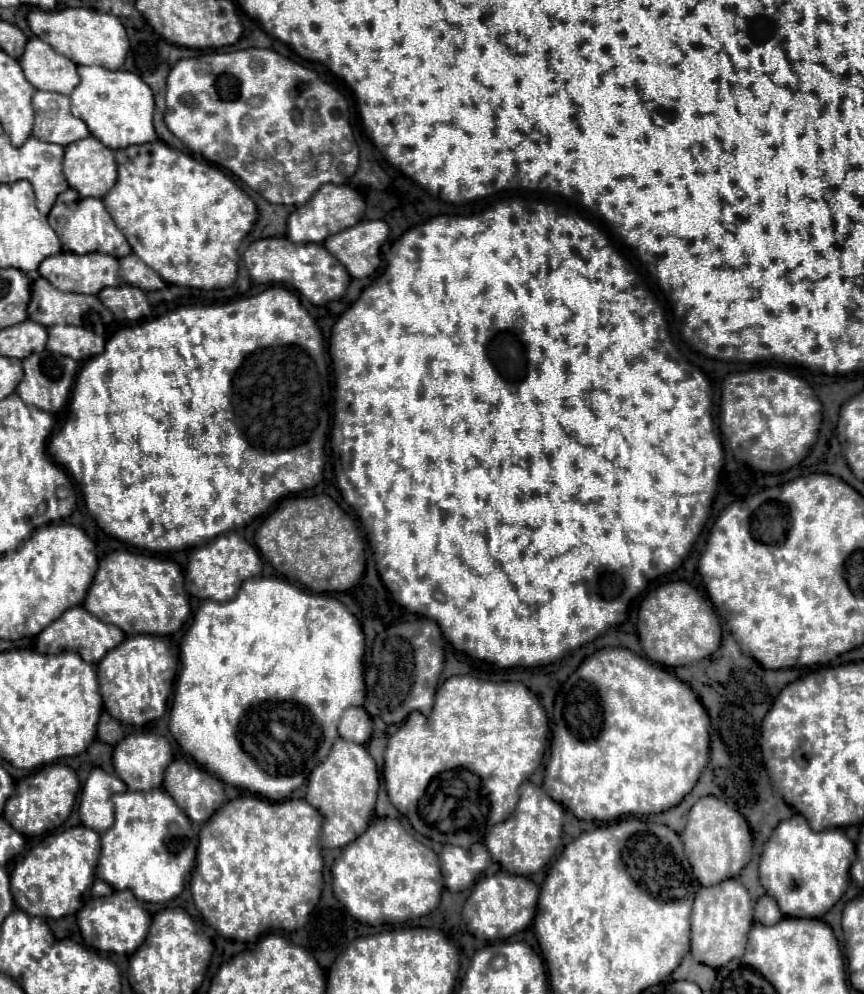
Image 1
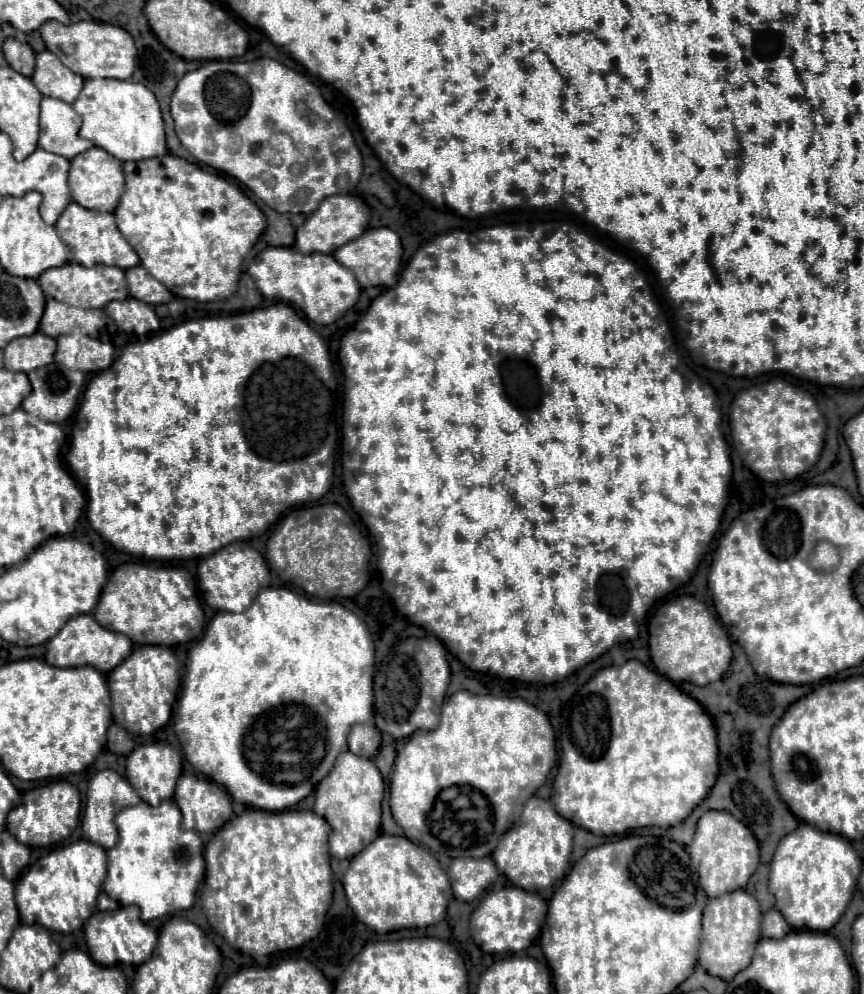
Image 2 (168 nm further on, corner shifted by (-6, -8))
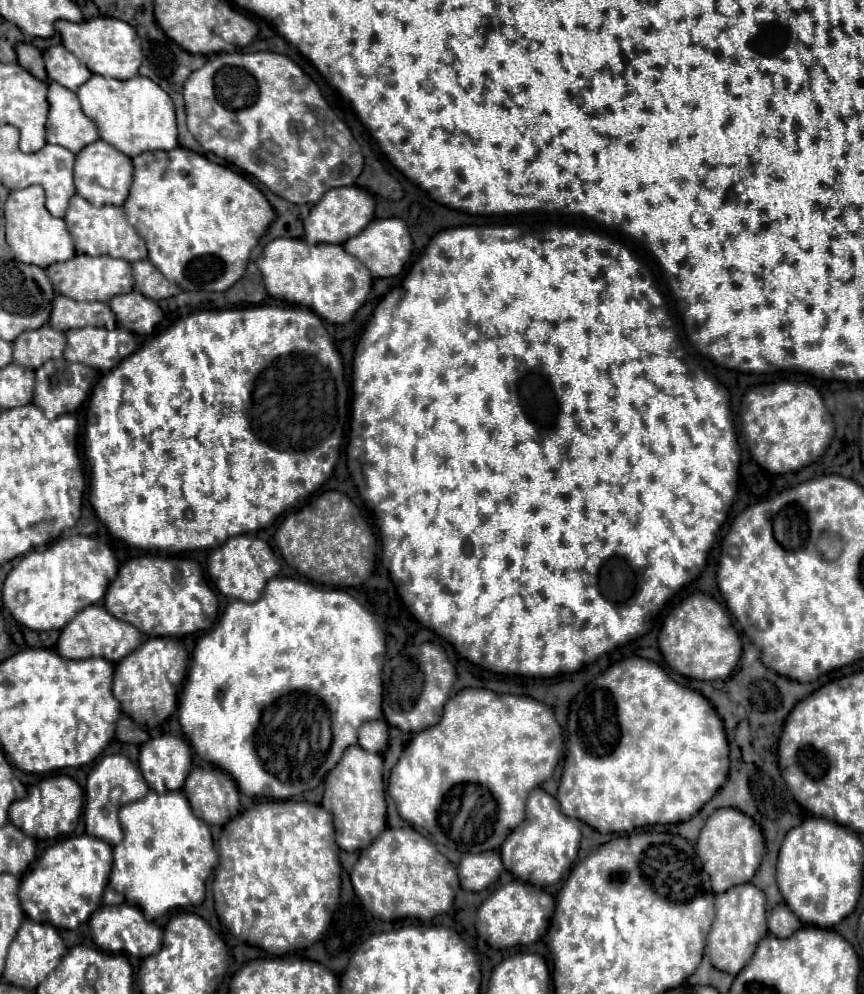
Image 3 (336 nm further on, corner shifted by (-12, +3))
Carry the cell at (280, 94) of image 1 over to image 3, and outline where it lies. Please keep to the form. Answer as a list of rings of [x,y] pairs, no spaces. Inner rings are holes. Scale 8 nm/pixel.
[[[212,54],[202,68],[194,70],[188,76],[184,84],[184,102],[188,116],[186,126],[204,150],[234,162],[240,170],[252,174],[262,184],[266,184],[276,196],[288,202],[316,204],[328,188],[352,186],[362,172],[364,158],[360,152],[360,144],[354,140],[350,128],[342,120],[336,120],[336,114],[320,94],[316,82],[294,60],[284,54]],[[268,142],[276,144],[278,154],[272,154],[266,148]]]

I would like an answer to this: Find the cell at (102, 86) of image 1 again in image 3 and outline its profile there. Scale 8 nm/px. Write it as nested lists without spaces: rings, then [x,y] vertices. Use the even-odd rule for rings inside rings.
[[[92,74],[92,78],[84,82],[76,94],[84,114],[96,124],[100,138],[126,156],[134,158],[140,152],[172,150],[178,146],[172,98],[150,78],[134,76],[128,80],[116,80]]]

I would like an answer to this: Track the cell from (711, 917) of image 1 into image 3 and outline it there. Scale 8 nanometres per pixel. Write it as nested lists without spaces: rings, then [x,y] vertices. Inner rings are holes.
[[[738,884],[728,892],[716,894],[716,916],[706,940],[706,954],[714,968],[736,976],[752,958],[756,944],[768,934],[766,930],[766,896],[754,884]]]

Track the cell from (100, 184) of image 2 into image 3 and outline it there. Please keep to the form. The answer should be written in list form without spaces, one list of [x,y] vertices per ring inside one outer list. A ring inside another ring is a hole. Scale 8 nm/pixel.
[[[96,140],[76,154],[74,184],[76,184],[76,192],[84,196],[90,204],[122,206],[124,200],[128,198],[128,190],[132,184],[132,160],[114,146],[110,146],[108,142]]]

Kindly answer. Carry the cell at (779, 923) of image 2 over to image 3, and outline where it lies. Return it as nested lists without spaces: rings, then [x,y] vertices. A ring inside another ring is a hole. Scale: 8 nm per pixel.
[[[778,904],[774,906],[774,910],[770,912],[768,918],[768,932],[780,938],[788,938],[792,936],[792,932],[800,930],[802,922],[794,916],[794,912],[786,906],[786,904]]]

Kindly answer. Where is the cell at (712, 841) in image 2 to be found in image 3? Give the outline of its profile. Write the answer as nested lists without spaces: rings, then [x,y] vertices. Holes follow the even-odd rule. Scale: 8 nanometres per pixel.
[[[718,808],[704,824],[700,838],[696,842],[696,854],[704,864],[704,872],[708,872],[712,890],[724,892],[730,886],[750,882],[754,872],[760,866],[764,856],[764,836],[760,826],[736,808]]]

